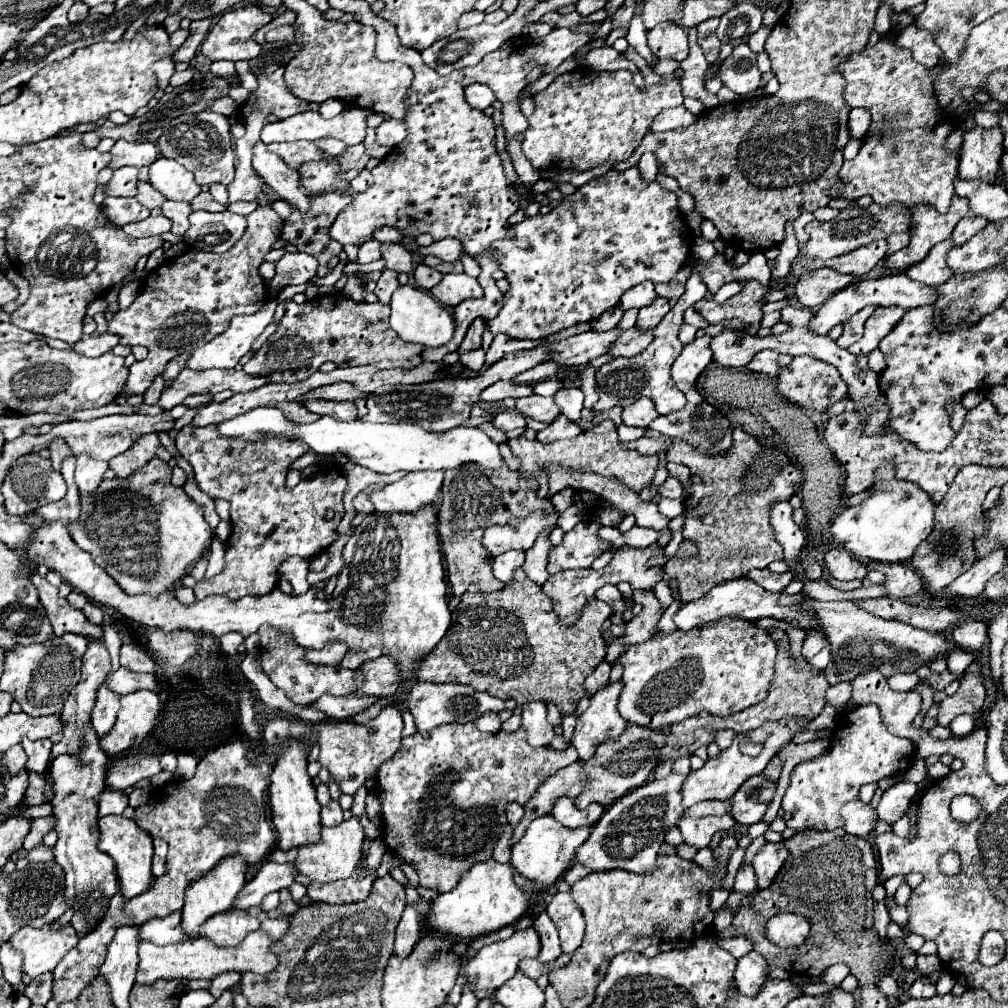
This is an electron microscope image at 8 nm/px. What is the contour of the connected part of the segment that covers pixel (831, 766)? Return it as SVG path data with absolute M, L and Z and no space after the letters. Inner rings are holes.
M870 703L870 705L860 705L854 709L848 709L838 717L836 725L840 725L840 727L834 729L834 737L832 737L834 743L832 743L830 751L822 757L796 765L790 775L790 785L782 799L782 809L792 813L792 819L786 823L790 829L796 829L796 831L804 831L804 829L834 831L834 829L838 829L840 827L840 817L838 817L840 805L856 799L860 785L870 783L870 781L880 781L882 777L888 777L894 773L904 773L912 765L914 743L906 737L896 737L896 735L888 733L888 729L880 717L878 705Z

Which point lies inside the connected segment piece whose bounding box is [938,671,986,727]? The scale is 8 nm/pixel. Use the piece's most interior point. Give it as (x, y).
(968, 699)

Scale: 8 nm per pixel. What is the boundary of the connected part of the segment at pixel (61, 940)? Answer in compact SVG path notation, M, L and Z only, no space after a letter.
M44 925L40 929L24 927L12 935L12 949L22 953L22 971L30 977L38 977L40 973L54 971L62 957L78 943L72 927L56 927Z

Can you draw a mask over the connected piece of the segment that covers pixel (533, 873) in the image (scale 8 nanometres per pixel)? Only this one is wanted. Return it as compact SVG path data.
M552 815L536 817L528 825L524 837L516 845L512 845L512 861L510 863L514 865L514 869L520 875L534 879L544 891L560 879L564 865L568 865L568 857L572 857L572 849L576 849L576 845L582 845L588 839L588 835L590 835L590 827L568 829L568 827L560 825Z

